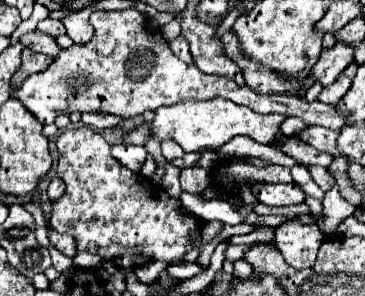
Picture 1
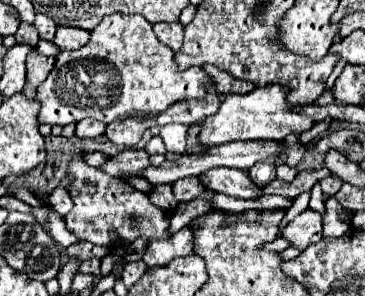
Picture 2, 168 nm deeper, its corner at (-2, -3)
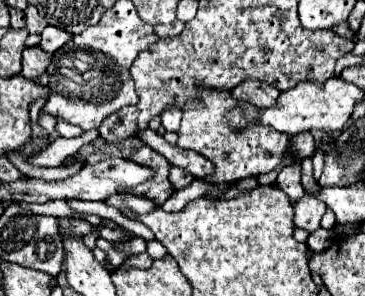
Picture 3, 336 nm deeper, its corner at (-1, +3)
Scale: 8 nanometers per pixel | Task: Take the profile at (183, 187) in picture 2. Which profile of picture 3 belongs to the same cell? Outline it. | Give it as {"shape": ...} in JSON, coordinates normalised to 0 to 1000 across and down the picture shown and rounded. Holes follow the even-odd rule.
{"shape":[[[468,561],[463,608],[468,608],[468,622],[474,622],[479,635],[507,635],[507,628],[518,628],[518,622],[523,622],[534,601],[529,601],[518,581],[501,581],[496,568],[479,568],[479,561]]]}

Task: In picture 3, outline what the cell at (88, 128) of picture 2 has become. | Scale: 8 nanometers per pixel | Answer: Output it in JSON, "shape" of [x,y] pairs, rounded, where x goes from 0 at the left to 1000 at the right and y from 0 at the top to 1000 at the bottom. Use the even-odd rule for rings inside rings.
{"shape":[[[156,405],[156,426],[151,426],[151,439],[156,439],[156,446],[162,446],[162,459],[173,459],[173,466],[205,466],[205,459],[216,459],[216,453],[227,446],[216,426],[184,419],[178,405]]]}

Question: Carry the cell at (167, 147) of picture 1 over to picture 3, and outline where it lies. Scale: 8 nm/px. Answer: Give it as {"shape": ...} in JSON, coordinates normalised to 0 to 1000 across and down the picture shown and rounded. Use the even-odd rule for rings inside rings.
{"shape":[[[458,358],[441,385],[441,412],[458,446],[485,446],[496,412],[496,365],[490,358]]]}

